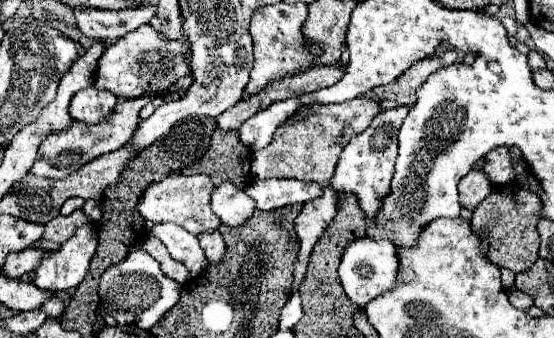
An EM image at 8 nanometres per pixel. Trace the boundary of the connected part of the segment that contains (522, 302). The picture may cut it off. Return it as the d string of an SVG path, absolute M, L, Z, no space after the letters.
M516 288L508 291L508 298L512 306L521 311L526 311L526 309L529 309L534 304L532 297L522 293Z

